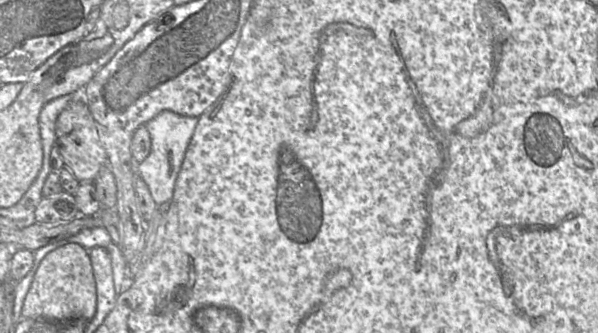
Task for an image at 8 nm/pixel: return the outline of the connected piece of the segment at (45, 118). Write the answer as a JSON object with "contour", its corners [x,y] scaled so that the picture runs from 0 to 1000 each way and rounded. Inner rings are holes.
{"contour":[[[119,282],[97,291],[80,306],[69,330],[65,348],[67,405],[72,441],[70,502],[75,520],[84,520],[84,465],[94,432],[92,381],[99,342],[124,297],[137,294],[134,282]]]}

